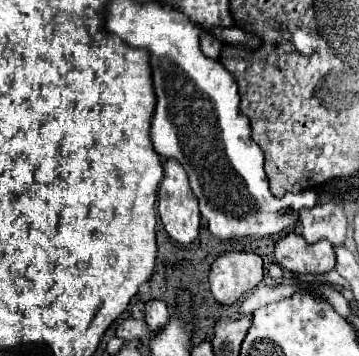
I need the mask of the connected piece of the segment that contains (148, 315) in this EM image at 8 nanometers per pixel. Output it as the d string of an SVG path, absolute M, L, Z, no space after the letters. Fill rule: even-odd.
M149 300L145 304L145 322L151 330L159 330L169 320L169 316L171 312L163 300Z

